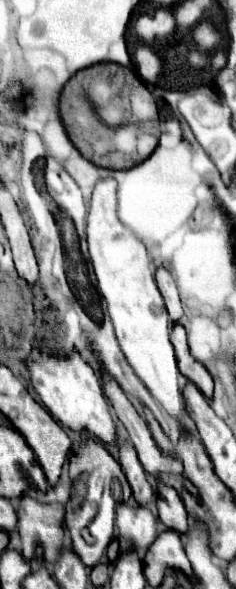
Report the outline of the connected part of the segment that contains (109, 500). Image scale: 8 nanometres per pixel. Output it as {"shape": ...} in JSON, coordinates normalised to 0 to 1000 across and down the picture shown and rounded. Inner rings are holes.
{"shape":[[[364,745],[347,749],[339,762],[305,769],[297,776],[297,847],[280,854],[280,881],[271,891],[288,898],[297,908],[297,929],[305,935],[339,946],[339,952],[356,952],[364,963],[407,963],[449,939],[449,929],[475,919],[483,908],[483,871],[500,854],[542,854],[551,847],[551,823],[508,796],[508,789],[492,786],[492,779],[466,772],[466,766],[398,745]],[[339,806],[364,806],[364,840],[339,851],[339,857],[322,857],[305,851],[314,837],[305,837],[305,823],[322,820],[322,813]],[[475,817],[508,817],[517,823],[517,844],[508,851],[475,840]]]}

